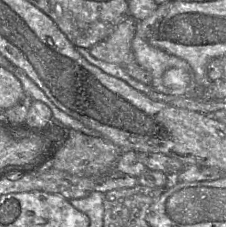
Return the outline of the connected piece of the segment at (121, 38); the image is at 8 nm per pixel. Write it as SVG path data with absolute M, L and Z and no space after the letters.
M131 16L127 17L106 39L92 46L89 51L96 59L120 65L132 78L151 85L152 74L138 65L132 50L136 23Z

